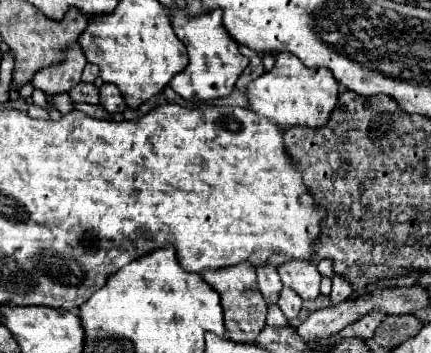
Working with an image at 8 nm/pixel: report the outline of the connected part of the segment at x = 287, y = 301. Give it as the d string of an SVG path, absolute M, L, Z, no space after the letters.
M283 288L277 304L279 304L281 312L285 314L285 318L287 318L287 320L293 320L293 318L299 314L299 310L301 310L301 302L303 302L303 300L301 300L297 294L293 294L293 290Z

